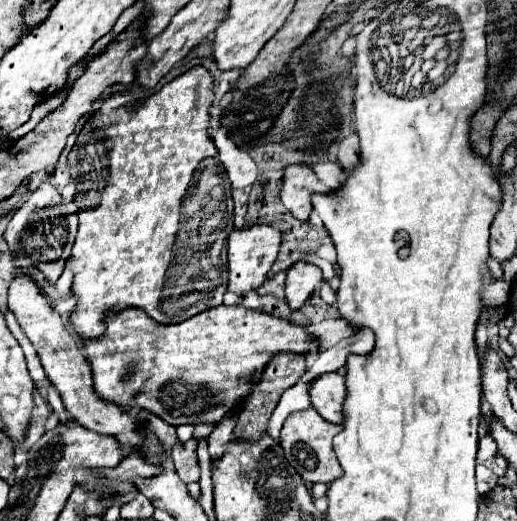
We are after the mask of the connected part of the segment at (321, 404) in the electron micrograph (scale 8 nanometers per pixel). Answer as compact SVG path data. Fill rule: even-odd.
M331 371L327 375L319 375L319 379L313 379L309 383L309 397L311 397L315 411L323 419L331 423L343 421L341 405L345 397L345 383L339 371Z

